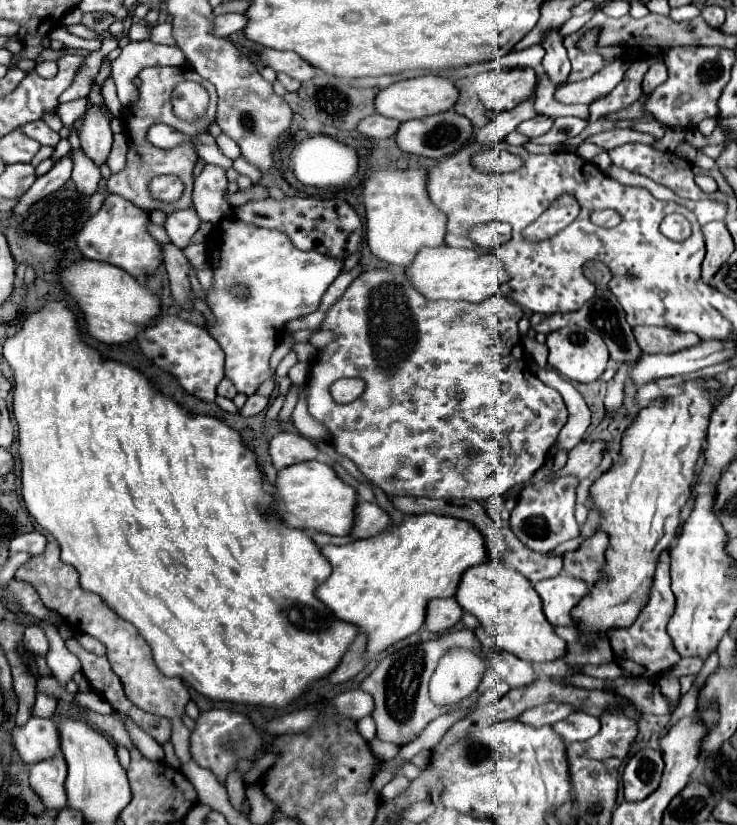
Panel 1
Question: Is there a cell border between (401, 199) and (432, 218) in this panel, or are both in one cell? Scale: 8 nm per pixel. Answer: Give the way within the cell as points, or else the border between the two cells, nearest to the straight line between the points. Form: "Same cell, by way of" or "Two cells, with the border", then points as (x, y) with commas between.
Same cell, by way of (424, 219)

